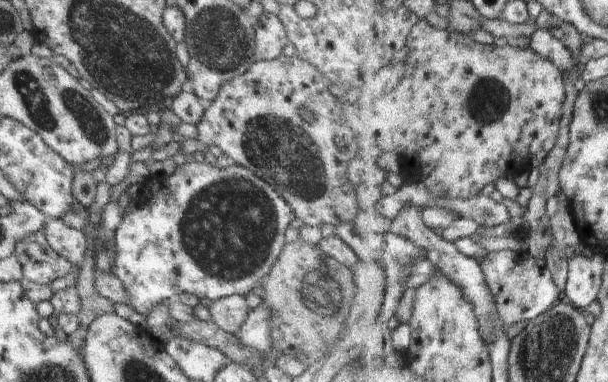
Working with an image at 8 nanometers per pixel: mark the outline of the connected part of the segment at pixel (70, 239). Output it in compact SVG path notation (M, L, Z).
M59 216L49 220L43 235L52 250L70 264L80 266L84 261L87 246L84 230L68 227Z

